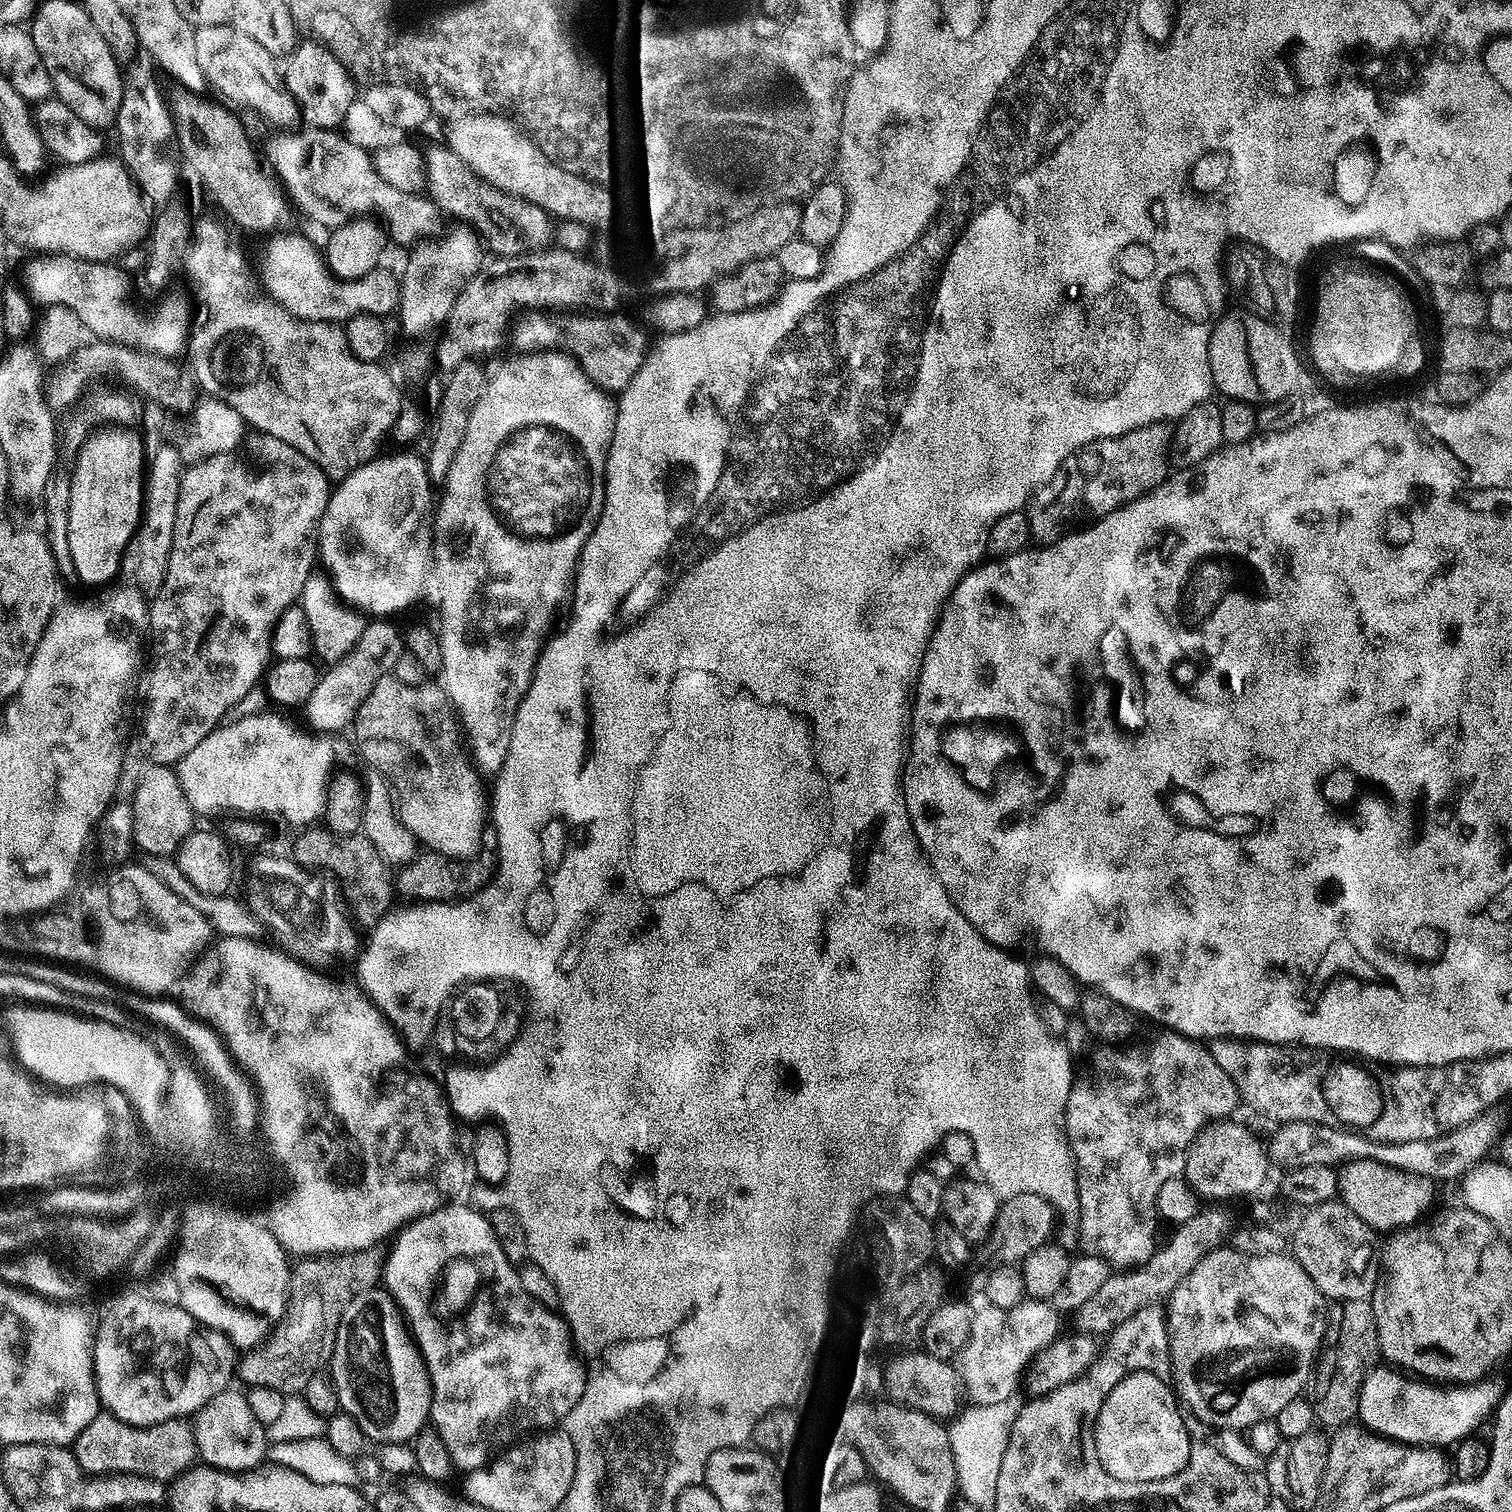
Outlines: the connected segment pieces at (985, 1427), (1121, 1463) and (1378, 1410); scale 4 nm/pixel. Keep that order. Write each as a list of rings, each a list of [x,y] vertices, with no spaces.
[[[1015,1399],[994,1402],[993,1404],[976,1404],[965,1407],[947,1425],[948,1441],[956,1463],[956,1479],[963,1499],[975,1501],[975,1496],[995,1497],[996,1479],[1006,1454],[1008,1439],[1012,1433],[1012,1424],[1016,1421],[1018,1404]]]
[[[1132,1372],[1122,1380],[1107,1396],[1099,1418],[1096,1420],[1095,1444],[1098,1458],[1114,1478],[1128,1482],[1158,1481],[1176,1476],[1189,1461],[1189,1432],[1181,1416],[1181,1405],[1175,1389],[1161,1376],[1153,1372]]]
[[[1377,1366],[1362,1382],[1358,1420],[1368,1432],[1397,1444],[1411,1444],[1421,1448],[1435,1448],[1444,1444],[1455,1446],[1471,1437],[1477,1431],[1475,1428],[1484,1419],[1487,1421],[1499,1404],[1501,1389],[1488,1383],[1435,1386],[1405,1376],[1391,1366]]]

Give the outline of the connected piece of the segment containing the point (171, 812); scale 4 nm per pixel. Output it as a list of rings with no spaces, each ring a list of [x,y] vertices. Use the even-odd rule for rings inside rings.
[[[153,763],[147,767],[136,784],[136,793],[130,796],[134,810],[131,843],[140,847],[144,856],[172,856],[194,830],[194,813],[175,767]]]

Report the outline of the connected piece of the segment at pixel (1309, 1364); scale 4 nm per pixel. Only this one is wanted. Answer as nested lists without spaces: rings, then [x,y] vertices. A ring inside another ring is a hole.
[[[1221,1246],[1216,1248],[1215,1251],[1208,1254],[1206,1258],[1204,1258],[1202,1262],[1194,1268],[1194,1270],[1190,1270],[1188,1277],[1186,1277],[1186,1279],[1175,1288],[1166,1304],[1166,1327],[1168,1335],[1172,1341],[1172,1370],[1174,1373],[1174,1382],[1176,1380],[1177,1383],[1175,1382],[1175,1385],[1178,1387],[1178,1392],[1182,1397],[1183,1403],[1190,1410],[1194,1410],[1194,1414],[1201,1422],[1216,1430],[1223,1430],[1226,1428],[1246,1430],[1250,1426],[1254,1426],[1254,1422],[1262,1422],[1263,1420],[1270,1420],[1276,1417],[1278,1410],[1282,1410],[1282,1406],[1286,1406],[1286,1402],[1290,1402],[1295,1398],[1295,1396],[1301,1395],[1301,1393],[1305,1391],[1303,1388],[1306,1387],[1307,1384],[1309,1387],[1310,1381],[1313,1379],[1314,1369],[1318,1363],[1318,1357],[1322,1351],[1322,1345],[1326,1340],[1326,1308],[1324,1312],[1324,1307],[1326,1307],[1326,1301],[1323,1294],[1318,1290],[1318,1286],[1314,1286],[1310,1274],[1306,1274],[1306,1270],[1302,1270],[1302,1266],[1296,1261],[1295,1256],[1291,1254],[1262,1254],[1261,1256],[1251,1256],[1250,1254],[1242,1254],[1231,1246]]]

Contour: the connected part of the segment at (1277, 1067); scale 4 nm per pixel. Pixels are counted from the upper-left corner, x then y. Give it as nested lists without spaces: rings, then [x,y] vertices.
[[[1231,1038],[1211,1041],[1210,1051],[1214,1062],[1218,1062],[1218,1066],[1222,1066],[1222,1070],[1226,1070],[1226,1074],[1230,1074],[1230,1078],[1234,1078],[1234,1084],[1238,1086],[1243,1103],[1248,1104],[1255,1111],[1266,1114],[1280,1124],[1293,1124],[1296,1120],[1305,1120],[1315,1124],[1350,1128],[1347,1120],[1343,1120],[1343,1117],[1337,1115],[1332,1104],[1326,1102],[1326,1092],[1323,1089],[1324,1079],[1327,1078],[1328,1072],[1334,1065],[1333,1057],[1327,1051],[1282,1044],[1245,1042]]]

